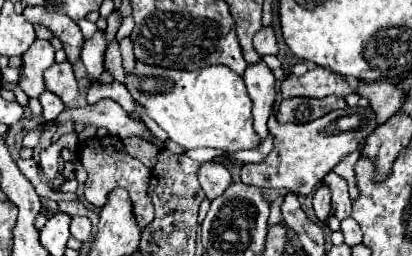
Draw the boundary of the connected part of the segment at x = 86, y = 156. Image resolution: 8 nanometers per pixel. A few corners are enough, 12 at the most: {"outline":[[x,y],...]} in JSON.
{"outline":[[116,136],[78,144],[84,198],[104,208],[124,188],[144,230],[154,218],[150,170]]}

